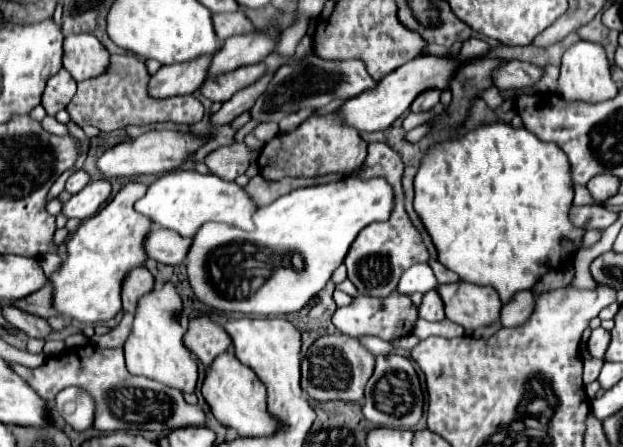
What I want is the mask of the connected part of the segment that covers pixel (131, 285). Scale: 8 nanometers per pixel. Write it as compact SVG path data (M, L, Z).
M139 267L139 269L133 269L125 283L123 283L123 291L121 291L121 297L123 297L123 311L135 315L135 307L139 303L139 299L153 289L153 275L145 269L145 267Z

